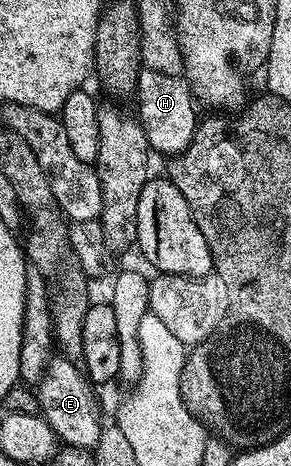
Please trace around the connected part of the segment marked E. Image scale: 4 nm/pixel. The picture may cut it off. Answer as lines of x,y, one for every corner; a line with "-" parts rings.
63,357
53,358
50,364
50,374
43,378
42,385
45,389
37,390
41,415
54,429
57,438
65,446
93,450
104,437
102,435
102,413
94,391
95,386
83,375
77,364

